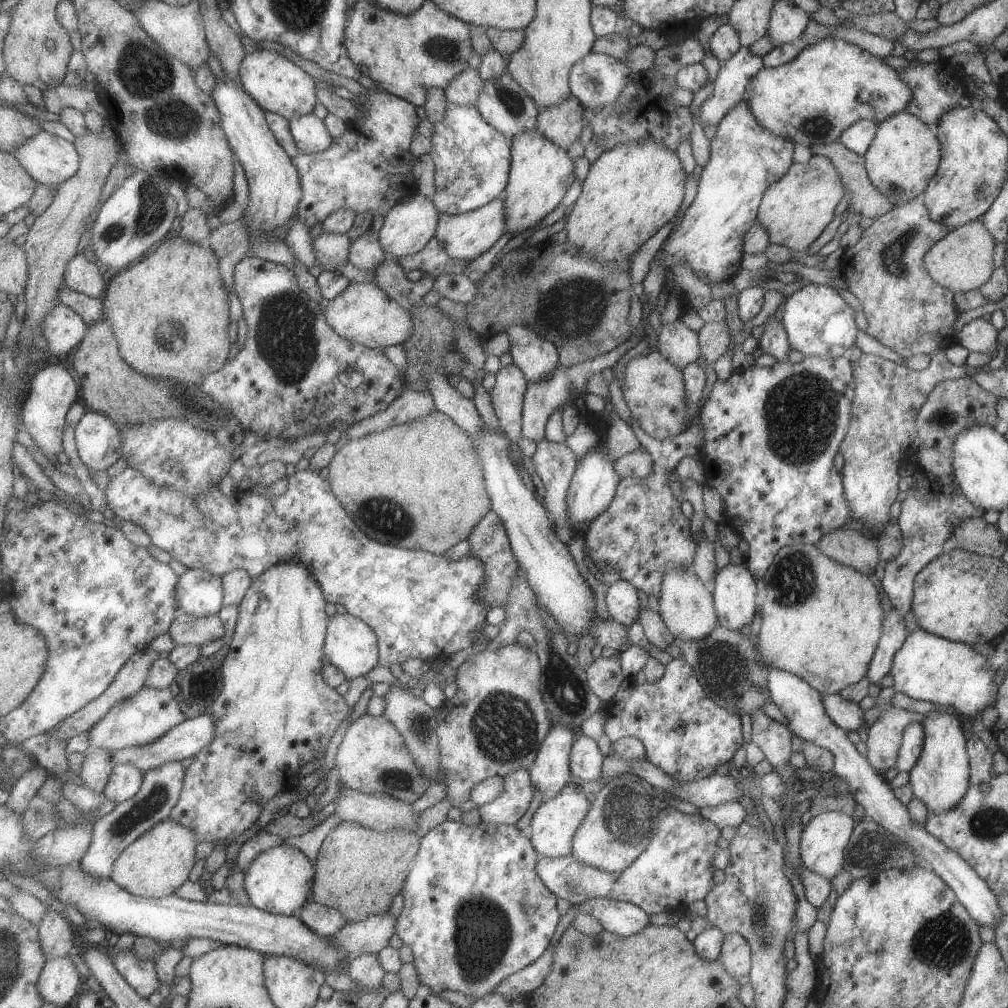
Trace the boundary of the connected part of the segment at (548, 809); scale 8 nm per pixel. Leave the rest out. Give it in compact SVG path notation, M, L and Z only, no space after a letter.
M568 789L558 798L545 800L532 820L531 839L539 852L548 857L574 855L574 839L578 834L578 828L589 815L590 807L590 802L586 800L586 795L580 789Z

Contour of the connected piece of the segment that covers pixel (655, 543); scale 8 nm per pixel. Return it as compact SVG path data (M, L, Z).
M700 413L688 426L688 430L676 436L668 436L664 440L648 436L634 418L630 419L632 430L640 444L652 455L652 474L646 478L625 476L620 481L610 506L584 529L585 546L595 567L614 568L616 572L620 572L622 579L630 582L637 590L641 590L648 597L659 597L664 572L668 568L680 566L684 570L690 570L694 564L697 544L692 536L691 520L680 509L682 500L674 496L669 476L676 470L682 458L699 458L704 431L700 424Z

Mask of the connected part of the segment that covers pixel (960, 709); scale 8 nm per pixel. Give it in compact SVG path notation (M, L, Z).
M920 628L910 631L902 648L894 655L890 674L894 677L896 691L903 692L914 700L928 700L937 706L952 706L956 714L966 721L973 721L988 706L993 706L1000 686L994 683L995 671L990 670L988 657L975 652L972 645L946 640L941 636L930 634Z

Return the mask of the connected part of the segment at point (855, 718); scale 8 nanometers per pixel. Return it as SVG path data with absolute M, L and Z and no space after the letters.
M840 693L833 695L822 695L824 708L832 722L840 728L851 732L858 732L865 725L864 710L860 708L858 703L848 702L844 700Z

